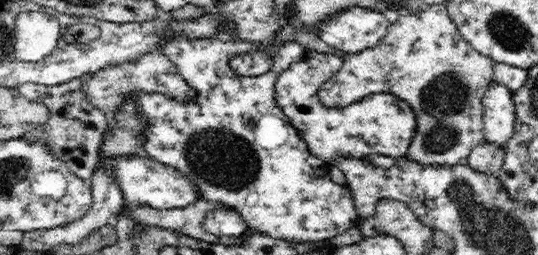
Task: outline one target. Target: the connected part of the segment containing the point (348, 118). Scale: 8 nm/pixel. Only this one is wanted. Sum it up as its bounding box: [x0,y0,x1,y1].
[276,52,419,163]

